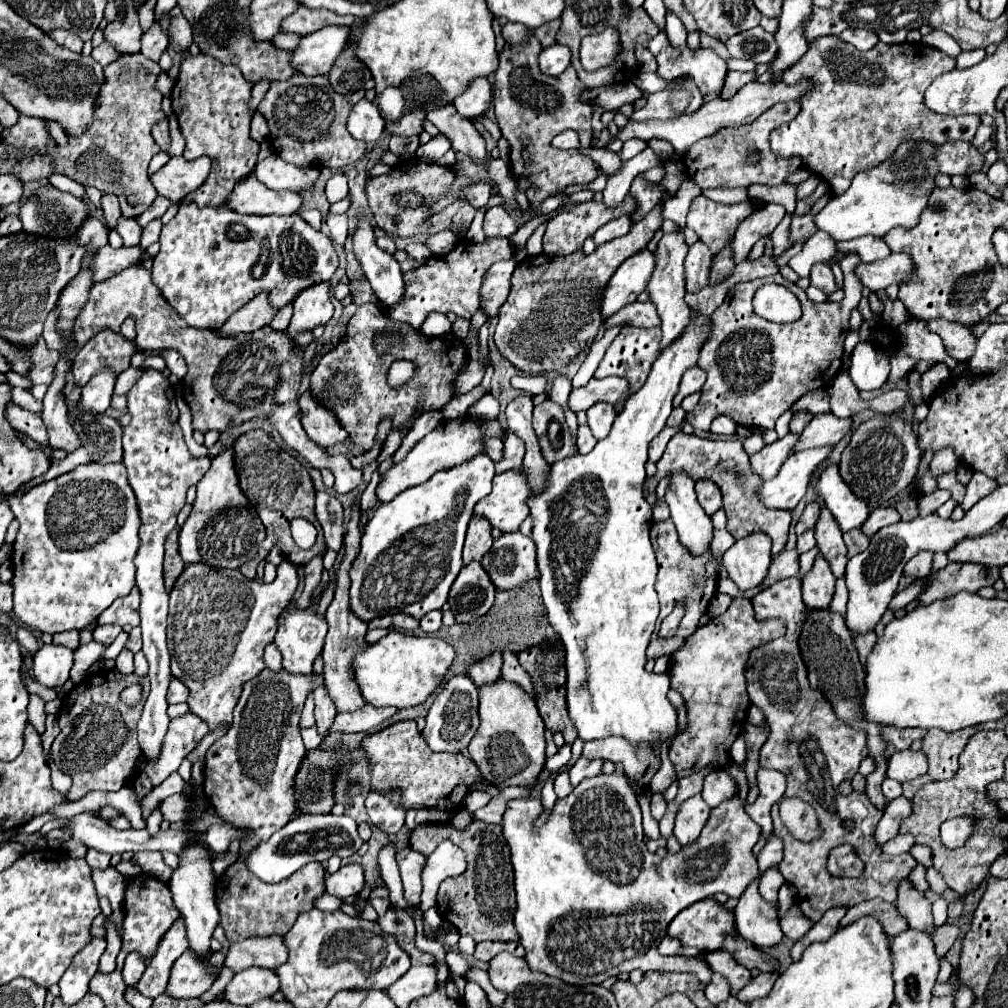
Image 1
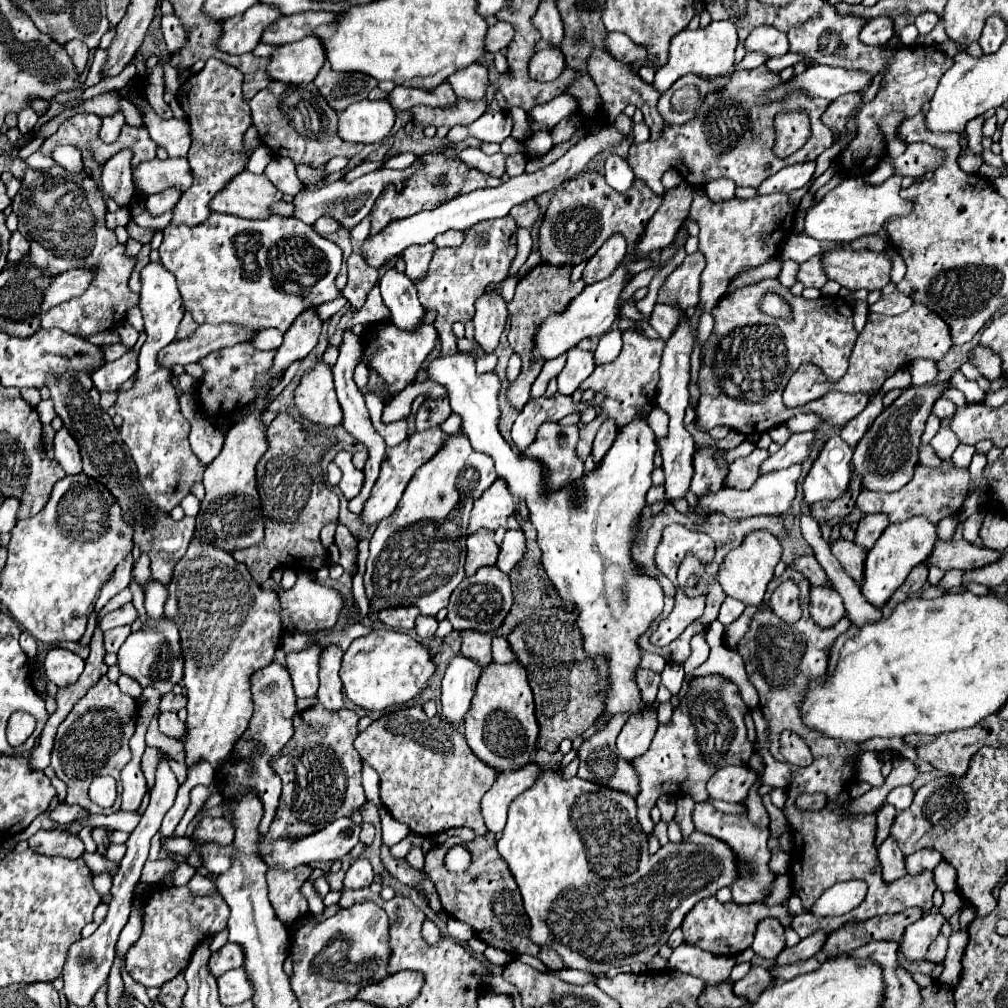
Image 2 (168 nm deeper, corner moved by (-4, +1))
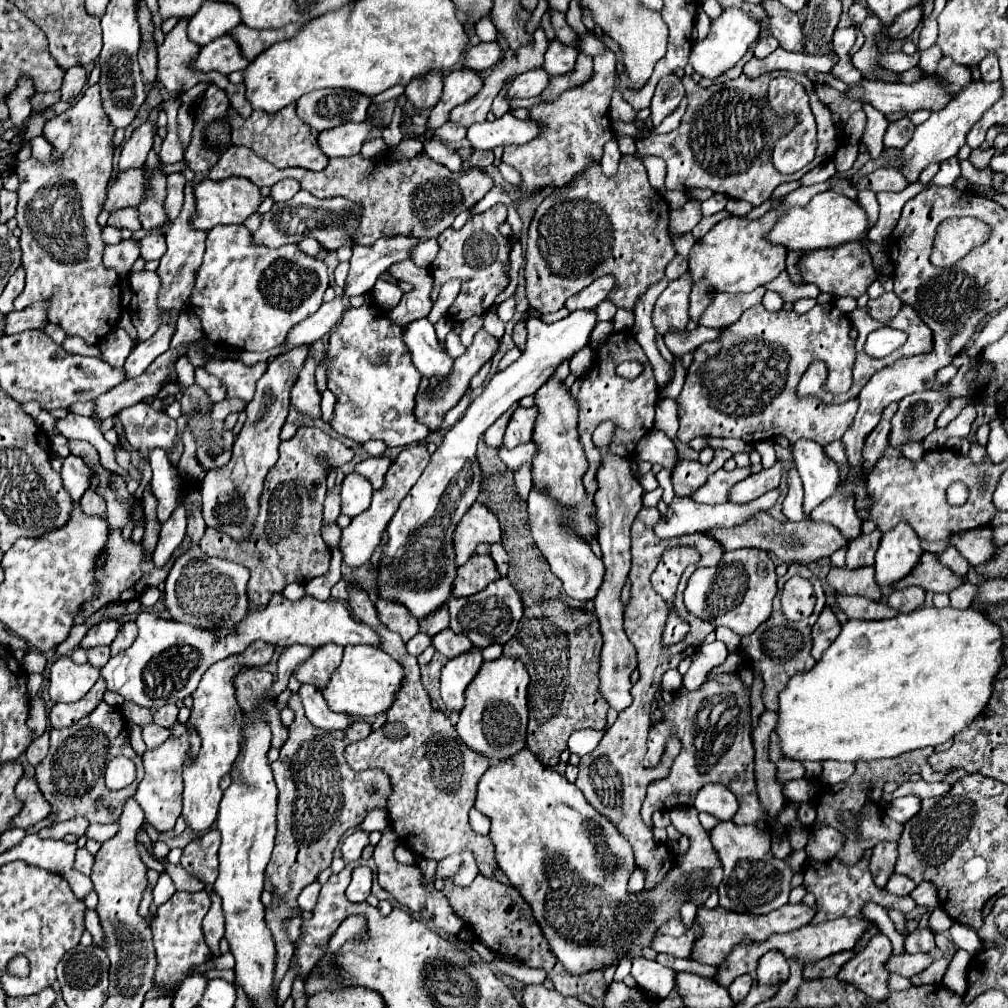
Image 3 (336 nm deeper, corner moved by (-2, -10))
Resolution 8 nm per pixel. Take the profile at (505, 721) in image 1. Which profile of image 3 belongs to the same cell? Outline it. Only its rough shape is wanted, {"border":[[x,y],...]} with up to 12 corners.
{"border":[[485,661],[457,733],[491,761],[525,747],[529,673]]}

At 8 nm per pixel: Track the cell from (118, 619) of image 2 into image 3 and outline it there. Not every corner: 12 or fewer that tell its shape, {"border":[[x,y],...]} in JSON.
{"border":[[103,621],[87,631],[81,649],[111,645],[119,621]]}

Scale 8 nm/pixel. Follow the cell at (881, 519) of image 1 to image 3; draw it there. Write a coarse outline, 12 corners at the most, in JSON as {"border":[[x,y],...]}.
{"border":[[881,531],[859,535],[847,547],[847,569],[875,563]]}

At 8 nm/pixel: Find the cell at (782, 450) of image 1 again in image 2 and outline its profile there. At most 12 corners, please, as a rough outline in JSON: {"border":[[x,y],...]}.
{"border":[[755,448],[729,466],[725,486],[747,490],[761,476],[769,450]]}

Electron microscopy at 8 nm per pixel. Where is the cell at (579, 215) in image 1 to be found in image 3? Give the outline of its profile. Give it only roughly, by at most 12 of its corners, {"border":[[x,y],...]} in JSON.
{"border":[[643,161],[595,163],[527,233],[527,301],[555,313],[601,275],[633,309],[677,253]]}

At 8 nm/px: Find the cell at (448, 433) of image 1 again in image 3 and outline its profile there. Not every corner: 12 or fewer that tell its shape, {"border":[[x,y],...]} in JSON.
{"border":[[425,445],[391,463],[383,489],[343,529],[337,547],[351,569],[371,559],[399,503],[429,463]]}

